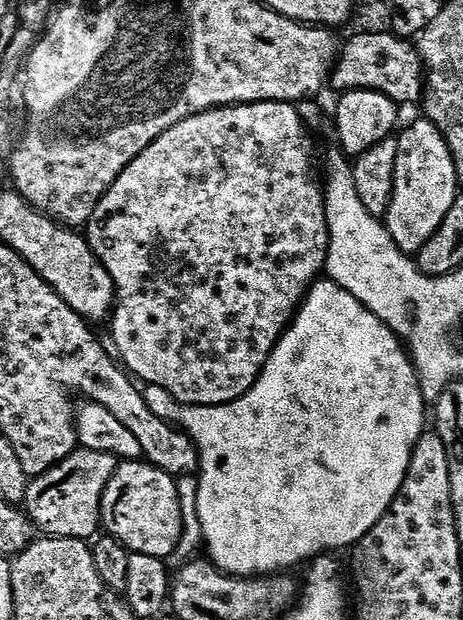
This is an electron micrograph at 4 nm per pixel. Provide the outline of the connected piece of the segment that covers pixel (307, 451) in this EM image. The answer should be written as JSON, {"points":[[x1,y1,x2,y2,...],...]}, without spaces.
{"points":[[329,280,315,281,311,286,306,297,303,298,301,306,298,307,298,312,294,316,294,321,287,326,286,331,282,333,282,339,274,345,274,351,270,354,270,359,266,362,266,367,262,369,262,375,256,380,256,384,248,391,244,396,240,396,236,404,229,406,185,406,184,403,178,402,172,396,172,392,168,392,164,388,159,386,146,386,144,390,146,396,146,403,148,408,152,408,152,412,156,412,156,416,160,416,164,421,171,423,181,428,188,437,193,438,198,443,198,458,200,461,200,473,197,475,199,482,199,520,203,524,203,534,205,536,204,550,208,555,211,562,214,563,218,569,224,571,226,574,233,574,240,578,253,578,255,576,274,576,279,572,290,572,293,566,298,566,309,563,311,560,319,557,329,555,330,550,342,550,347,548,353,548,357,546,359,540,361,540,370,529,376,525,381,518,390,511,390,506,394,502,394,497,400,492,402,482,406,479,406,473,410,467,410,457,414,451,414,446,418,442,419,436,423,434,424,427,422,426,428,422,428,403,422,399,422,384,418,380,418,371,414,369,414,360,410,357,407,349,403,346,402,341,397,338,394,333,389,330,386,325,374,315,370,309,364,304,360,304,360,300,356,300,356,296,352,296,352,292,348,292,343,286,336,285,335,282]]}

